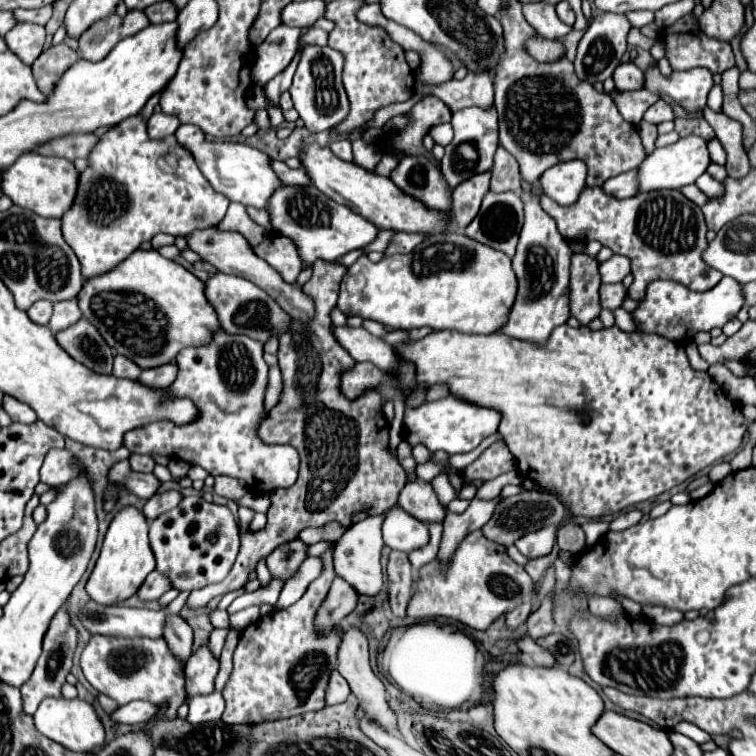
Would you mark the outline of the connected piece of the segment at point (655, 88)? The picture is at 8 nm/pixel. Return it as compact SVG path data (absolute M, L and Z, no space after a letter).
M657 63L645 69L645 89L659 97L661 95L671 97L689 115L703 113L711 87L713 87L713 73L703 67L673 71L669 77L661 75Z

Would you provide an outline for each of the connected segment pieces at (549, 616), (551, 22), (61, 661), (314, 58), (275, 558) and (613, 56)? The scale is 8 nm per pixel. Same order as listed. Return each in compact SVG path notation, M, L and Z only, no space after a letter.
M543 599L541 607L537 611L533 611L527 619L527 631L531 639L539 639L549 635L555 629L555 621L553 621L553 605L549 599Z
M529 3L523 7L523 13L525 13L525 19L529 21L529 25L533 25L535 31L545 39L561 39L563 35L567 35L571 31L571 27L565 25L557 17L553 5Z
M63 605L63 607L55 613L55 617L53 617L53 621L51 621L51 625L49 625L49 629L47 629L47 633L45 633L43 653L41 653L35 669L33 669L33 675L29 677L29 681L25 681L25 683L21 685L23 711L25 711L25 713L33 715L43 699L47 699L47 697L59 697L59 695L61 695L61 687L63 687L65 677L69 675L71 665L73 665L75 647L77 647L77 629L71 625L67 605Z
M305 45L301 49L301 59L289 93L293 97L295 109L299 111L299 117L303 119L305 127L313 133L331 129L333 125L343 121L349 111L349 101L342 83L343 65L345 57L337 49L319 47L319 45Z
M295 539L295 541L289 541L281 547L277 547L267 559L267 569L271 571L271 575L275 579L281 579L281 581L289 581L301 567L301 563L309 557L307 555L309 551L309 545L303 543L301 539Z
M599 13L583 33L579 45L577 45L577 57L575 57L575 73L581 81L597 83L611 77L615 67L623 61L623 55L627 53L627 31L631 23L617 13Z

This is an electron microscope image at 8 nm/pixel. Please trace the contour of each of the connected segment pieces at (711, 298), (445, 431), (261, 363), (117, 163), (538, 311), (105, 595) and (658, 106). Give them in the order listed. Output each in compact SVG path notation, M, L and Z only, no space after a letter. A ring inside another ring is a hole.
M723 277L717 287L697 293L685 289L681 283L675 281L651 281L643 301L639 301L637 309L631 313L633 321L637 325L639 333L657 333L669 341L685 343L685 339L693 339L699 331L711 331L713 327L723 327L729 319L737 315L737 311L743 307L741 297L741 285L733 281L731 277Z
M447 395L433 403L423 403L417 409L405 409L403 419L403 437L411 443L423 443L429 447L429 451L447 451L449 455L455 453L467 453L481 445L483 439L497 433L497 427L501 423L501 413L489 407L475 405L459 395Z
M219 331L213 345L201 347L201 349L183 349L177 355L177 379L167 387L169 399L189 397L193 405L197 407L197 417L187 425L175 425L169 419L153 421L149 425L143 425L139 429L131 429L125 433L123 445L131 453L141 455L163 455L169 459L181 459L189 465L203 467L209 475L231 475L237 479L243 479L249 489L257 489L263 493L269 493L277 487L291 487L297 479L299 471L299 457L297 451L291 445L269 445L261 441L259 427L267 419L265 413L265 389L267 389L267 363L263 359L263 345L245 337L245 335L229 335L225 331Z
M135 115L101 135L101 143L89 155L89 167L81 173L77 201L73 203L73 209L69 209L69 213L61 219L63 237L75 251L81 263L81 275L87 281L115 269L143 241L151 241L151 237L157 233L185 237L193 229L203 229L213 223L219 223L225 217L227 207L229 199L217 193L211 183L203 177L193 153L185 149L175 137L151 141L147 137L145 119L141 115Z
M523 181L521 201L525 205L525 223L521 229L517 253L513 257L513 271L517 275L517 297L509 311L501 333L529 341L535 345L545 345L551 331L569 319L569 259L571 249L567 241L557 231L553 217L541 209L541 197L533 193L535 185ZM531 285L531 293L529 293Z
M133 505L123 507L111 521L107 535L103 539L103 547L95 569L87 581L87 593L93 601L101 605L113 605L115 601L123 601L139 589L141 581L155 569L155 555L149 543L149 525L143 511Z
M659 99L655 105L651 105L651 107L645 111L643 119L645 119L647 123L653 123L653 125L659 125L659 123L663 123L663 121L671 121L671 119L673 119L671 105L669 105L667 101Z

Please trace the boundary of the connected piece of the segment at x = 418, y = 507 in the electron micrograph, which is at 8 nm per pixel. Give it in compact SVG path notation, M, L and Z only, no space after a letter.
M421 479L407 483L399 495L399 505L409 515L417 517L423 523L443 523L445 521L445 505L439 503L431 483Z

